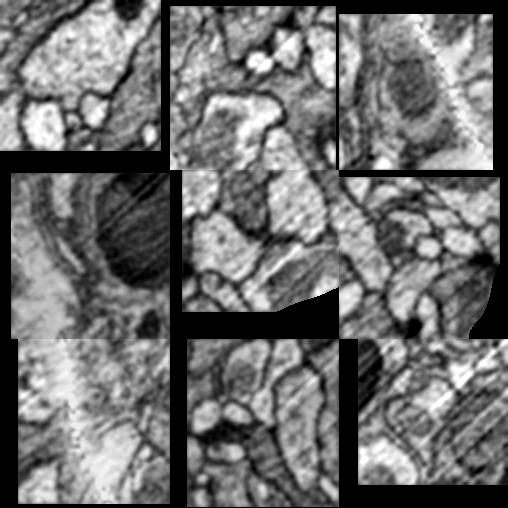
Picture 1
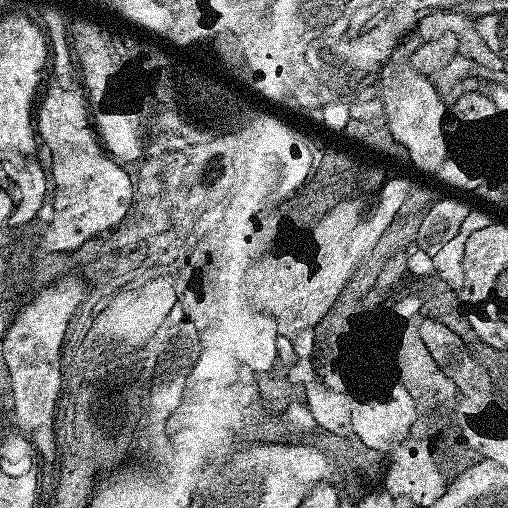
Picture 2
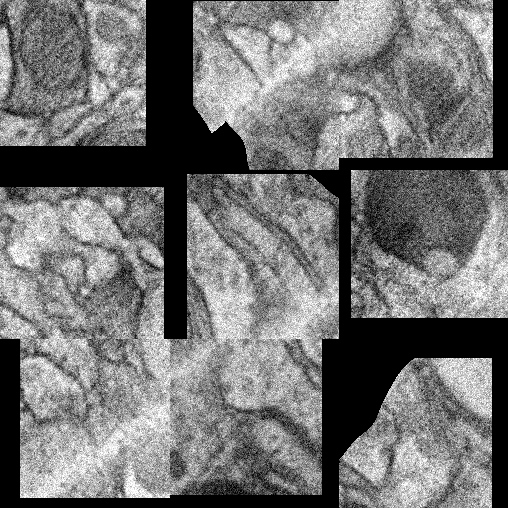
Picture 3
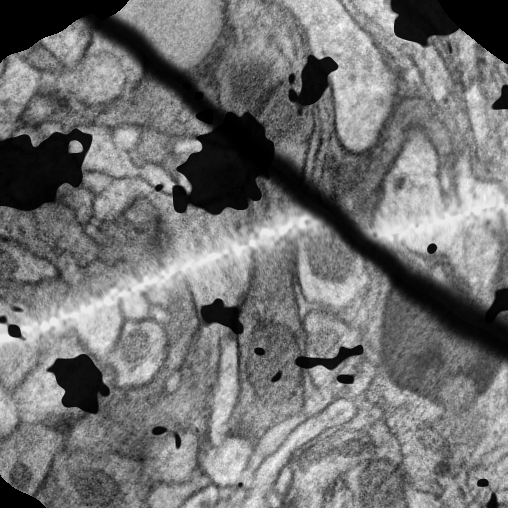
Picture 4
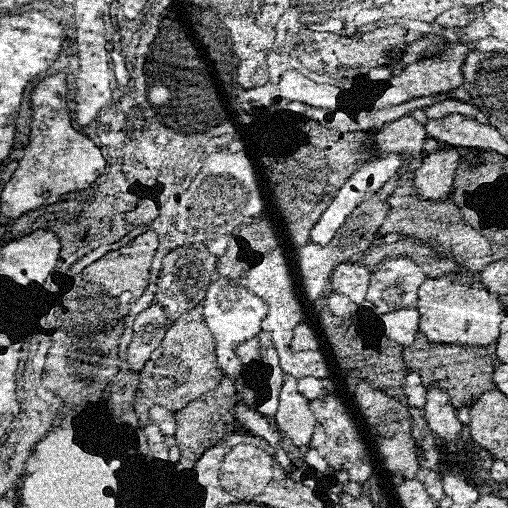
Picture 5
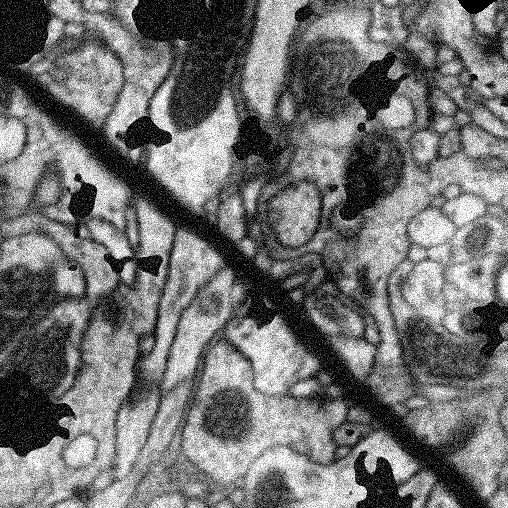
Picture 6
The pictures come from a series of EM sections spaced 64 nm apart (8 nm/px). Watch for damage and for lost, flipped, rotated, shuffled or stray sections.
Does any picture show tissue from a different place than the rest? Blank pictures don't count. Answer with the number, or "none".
6

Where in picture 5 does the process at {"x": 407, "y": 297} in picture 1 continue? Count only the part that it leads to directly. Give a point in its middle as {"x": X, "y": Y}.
{"x": 433, "y": 180}

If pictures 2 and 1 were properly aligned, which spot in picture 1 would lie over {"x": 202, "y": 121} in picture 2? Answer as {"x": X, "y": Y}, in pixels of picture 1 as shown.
{"x": 132, "y": 282}

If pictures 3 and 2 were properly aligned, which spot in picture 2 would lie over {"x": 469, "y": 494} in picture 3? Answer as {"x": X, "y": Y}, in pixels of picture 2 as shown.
{"x": 246, "y": 429}

